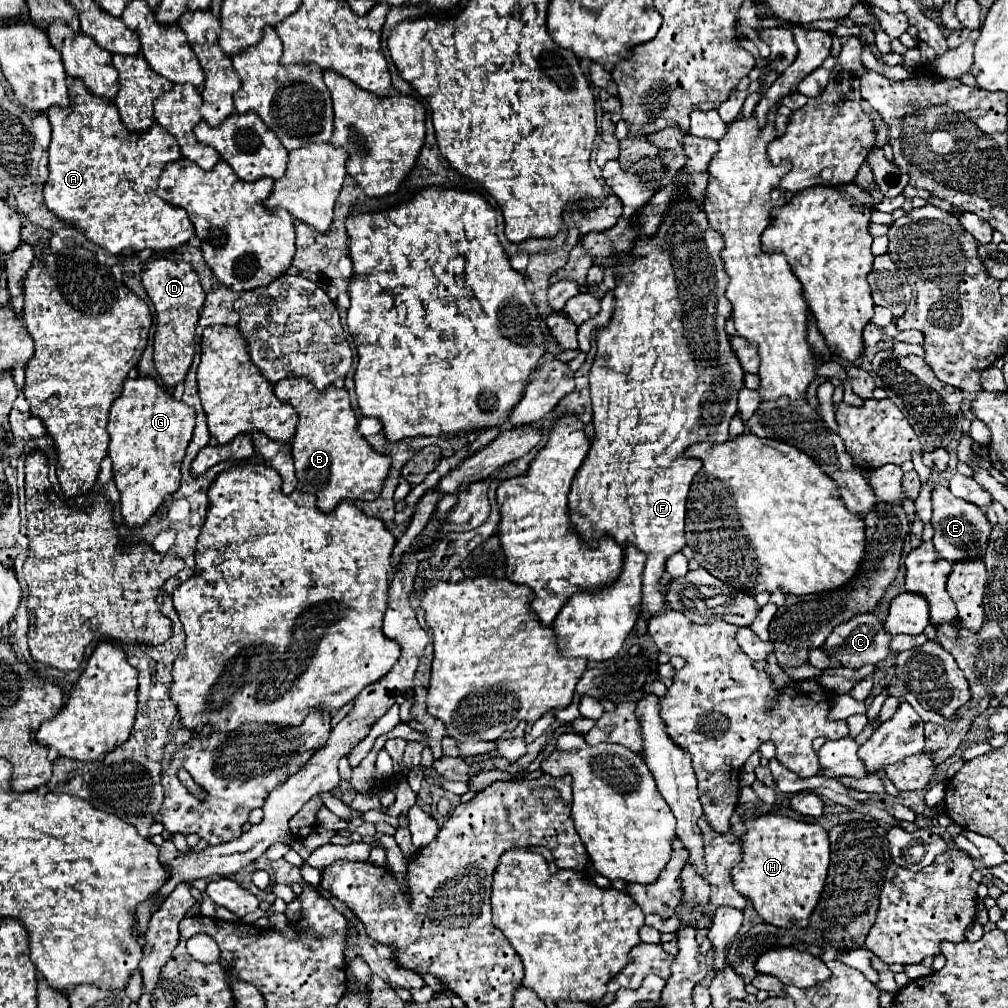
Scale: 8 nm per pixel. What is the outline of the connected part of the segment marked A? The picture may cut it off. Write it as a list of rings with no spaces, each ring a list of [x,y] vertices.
[[[81,79],[71,81],[69,99],[69,107],[47,111],[53,139],[49,145],[49,179],[43,187],[45,205],[113,255],[121,255],[125,249],[159,251],[187,243],[195,233],[187,211],[169,205],[155,191],[165,165],[181,157],[177,139],[159,123],[147,131],[129,131],[123,127],[115,103],[93,97]]]

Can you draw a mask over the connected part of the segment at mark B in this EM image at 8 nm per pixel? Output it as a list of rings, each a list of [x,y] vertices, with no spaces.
[[[289,375],[275,385],[275,395],[281,401],[293,405],[299,413],[299,425],[297,425],[297,433],[295,433],[291,445],[293,445],[293,459],[295,459],[295,469],[297,469],[297,479],[301,483],[301,491],[313,493],[317,497],[317,507],[323,513],[333,511],[343,499],[349,499],[349,501],[377,499],[383,489],[383,481],[389,473],[391,459],[383,453],[373,451],[373,447],[367,443],[367,439],[363,435],[359,435],[357,415],[351,407],[347,389],[333,385],[333,387],[327,387],[325,391],[317,391],[313,387],[313,383],[309,383],[309,379],[299,377],[299,375]]]

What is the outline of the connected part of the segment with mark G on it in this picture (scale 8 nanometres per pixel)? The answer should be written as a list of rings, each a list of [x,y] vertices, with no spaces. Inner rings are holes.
[[[127,377],[121,395],[109,411],[109,457],[121,493],[121,513],[127,527],[141,527],[159,505],[179,489],[181,461],[195,427],[195,411],[173,399],[153,377]]]

